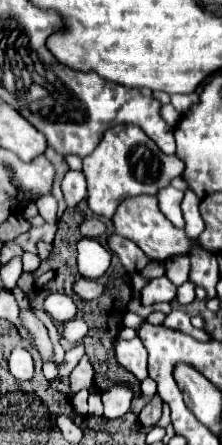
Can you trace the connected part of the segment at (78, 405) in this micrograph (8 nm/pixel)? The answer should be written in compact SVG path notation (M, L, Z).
M88 390L79 391L72 399L73 409L79 415L86 415L88 412Z

